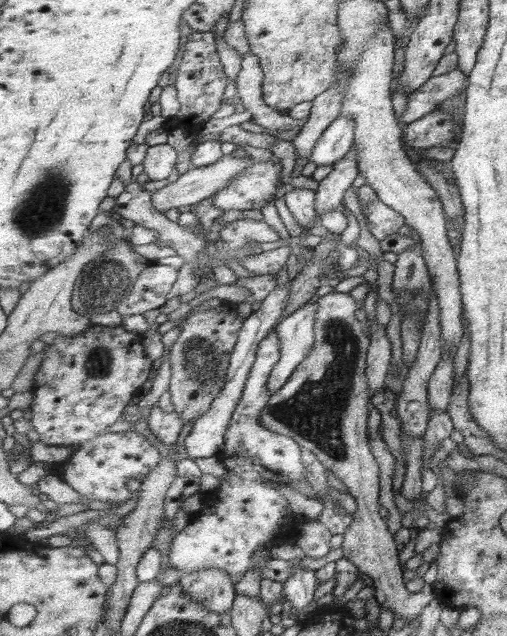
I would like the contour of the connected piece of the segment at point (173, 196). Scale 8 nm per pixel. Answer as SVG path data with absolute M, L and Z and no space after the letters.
M232 152L224 155L218 162L202 168L190 167L180 175L178 179L172 183L168 183L165 187L153 192L153 203L159 211L166 212L170 208L180 208L180 206L192 206L205 201L207 198L217 194L225 186L228 186L232 181L242 174L247 168L254 166L254 160L247 156Z

